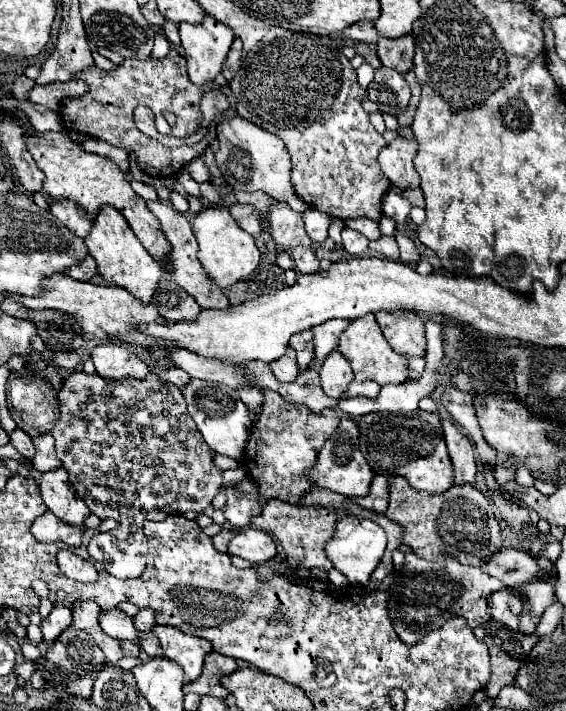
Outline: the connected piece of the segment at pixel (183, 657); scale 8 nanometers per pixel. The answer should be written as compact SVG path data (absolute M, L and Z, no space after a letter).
M155 626L153 632L157 634L165 656L175 660L185 670L185 682L189 684L197 680L197 676L201 676L205 656L213 652L213 644L209 644L205 638L185 634L173 626Z

